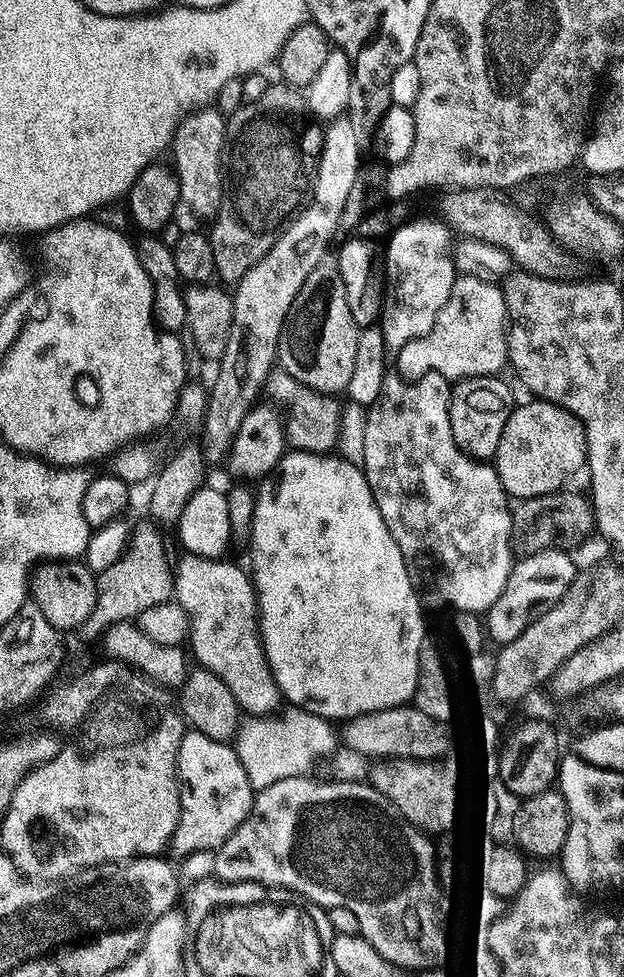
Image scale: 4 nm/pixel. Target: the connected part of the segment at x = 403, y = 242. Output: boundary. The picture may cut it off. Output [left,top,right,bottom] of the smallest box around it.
[378,218,456,348]

